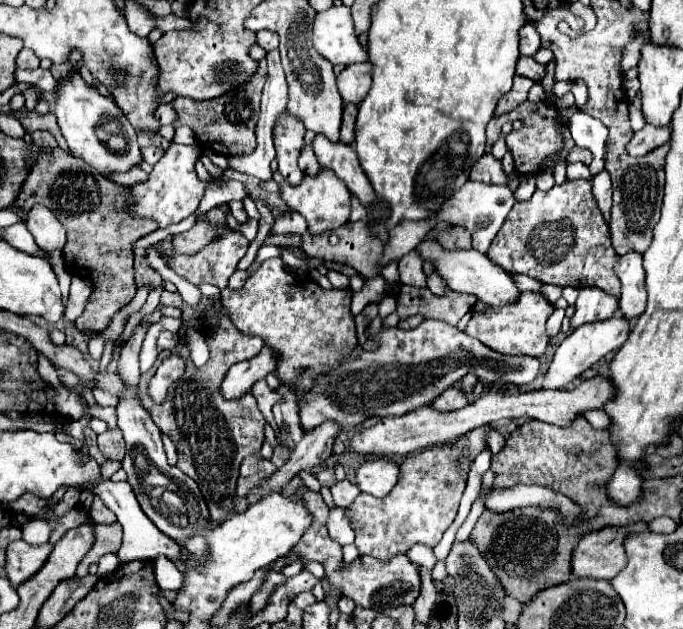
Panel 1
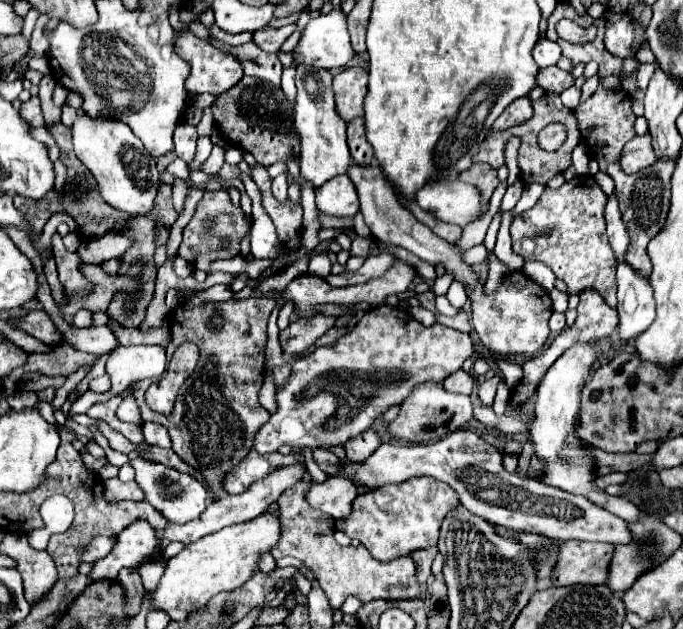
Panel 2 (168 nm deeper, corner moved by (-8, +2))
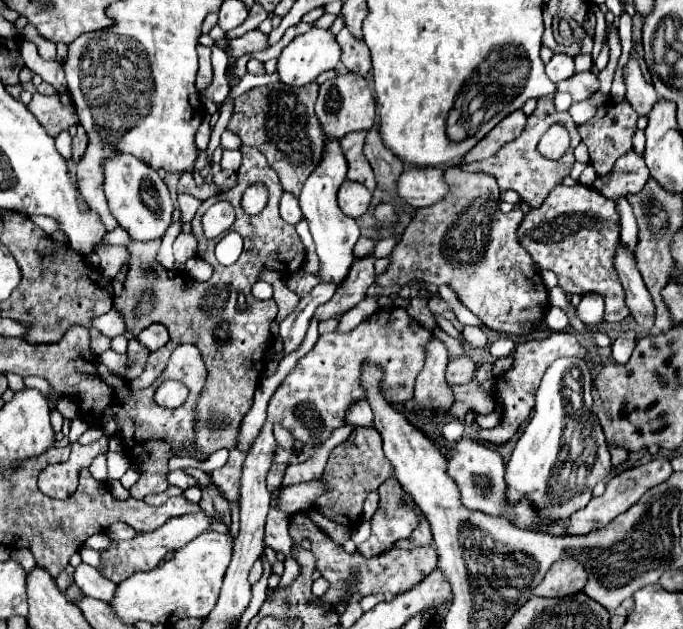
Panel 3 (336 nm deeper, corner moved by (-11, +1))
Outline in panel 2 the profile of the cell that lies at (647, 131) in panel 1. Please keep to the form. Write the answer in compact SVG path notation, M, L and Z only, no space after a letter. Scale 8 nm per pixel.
M649 132L645 136L635 136L633 140L629 140L623 146L621 166L629 174L633 174L633 172L637 172L641 168L647 168L655 160L657 160L657 154L655 154L655 150L651 146L651 134Z

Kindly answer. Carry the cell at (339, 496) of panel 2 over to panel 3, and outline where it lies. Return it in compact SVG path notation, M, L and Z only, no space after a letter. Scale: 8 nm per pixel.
M312 481L312 483L298 483L298 485L286 485L280 489L278 509L286 513L296 513L300 509L310 509L312 501L324 493L324 483Z

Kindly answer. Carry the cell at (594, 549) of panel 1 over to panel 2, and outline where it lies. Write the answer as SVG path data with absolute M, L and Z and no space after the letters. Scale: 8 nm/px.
M561 542L561 560L557 562L557 572L553 572L553 584L603 584L609 576L613 552L613 544L603 542Z

